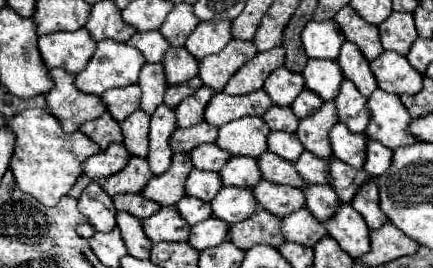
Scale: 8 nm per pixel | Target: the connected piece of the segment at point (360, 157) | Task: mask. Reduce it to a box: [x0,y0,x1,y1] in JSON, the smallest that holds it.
[329,124,365,168]

